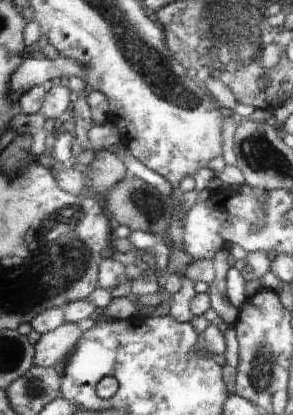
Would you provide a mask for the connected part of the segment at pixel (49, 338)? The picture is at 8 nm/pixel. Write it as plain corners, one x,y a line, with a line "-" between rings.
65,321
60,327
42,334
34,345
36,347
34,365
53,368
72,349
75,350
81,333
77,324

